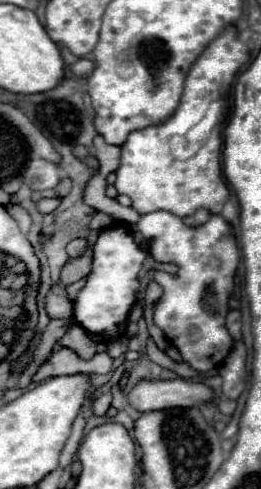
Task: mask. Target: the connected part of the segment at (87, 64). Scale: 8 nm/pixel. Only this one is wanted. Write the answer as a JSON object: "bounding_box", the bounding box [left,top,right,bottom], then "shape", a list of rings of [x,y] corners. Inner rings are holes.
{"bounding_box":[69,59,93,77],"shape":[[[77,59],[69,69],[77,75],[77,77],[89,77],[93,73],[93,61],[91,59]]]}

